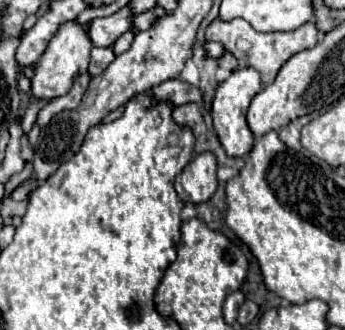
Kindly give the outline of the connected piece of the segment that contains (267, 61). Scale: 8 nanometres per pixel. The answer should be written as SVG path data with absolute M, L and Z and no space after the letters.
M215 18L207 30L205 30L205 38L207 40L219 40L227 46L227 50L239 60L239 66L251 66L255 68L259 74L261 74L261 80L263 84L271 84L277 76L277 72L281 70L281 66L297 52L301 50L307 50L307 48L313 48L319 40L319 30L315 26L315 22L305 22L303 26L299 26L297 30L291 30L291 32L271 32L271 34L261 34L261 32L255 32L251 28L249 22L245 22L243 18L233 18L229 22L221 20L221 18Z

